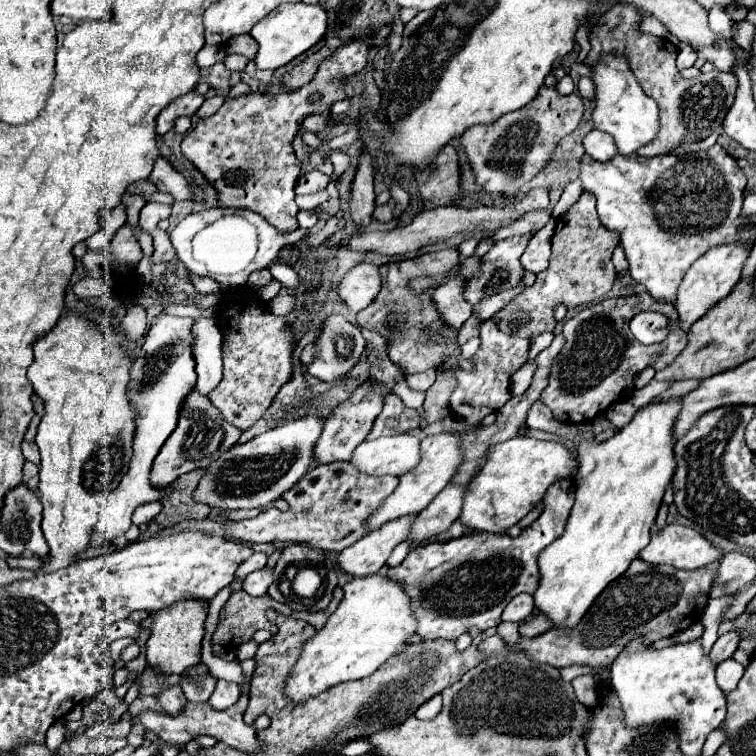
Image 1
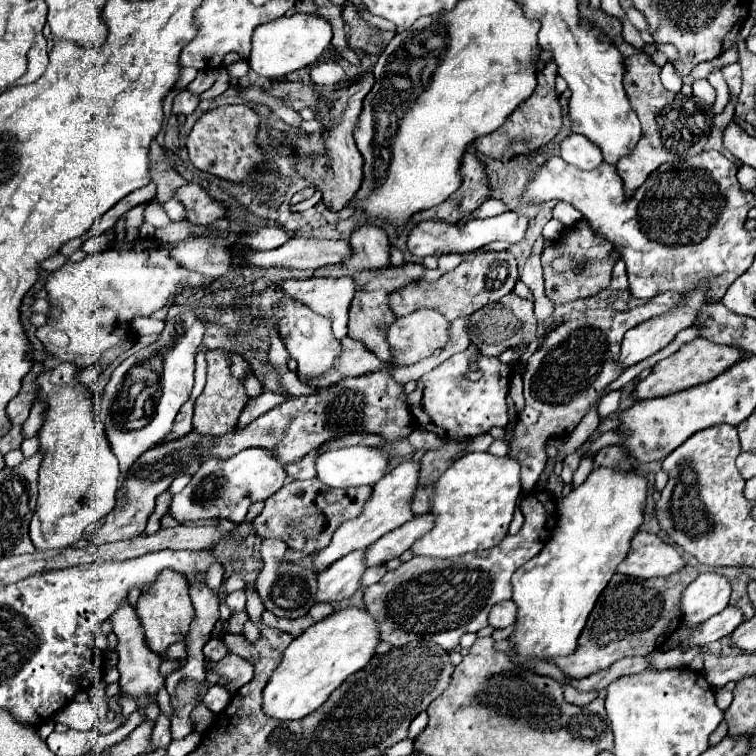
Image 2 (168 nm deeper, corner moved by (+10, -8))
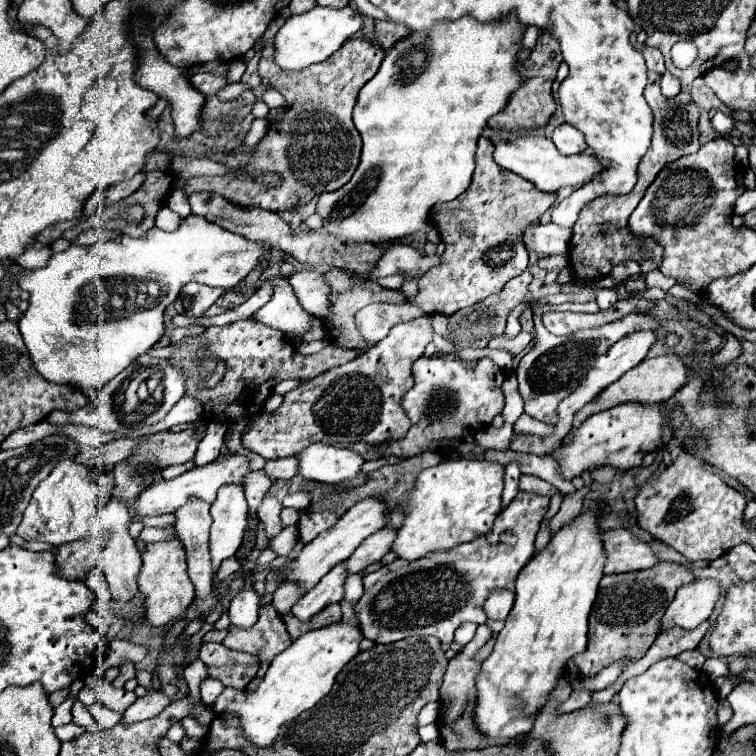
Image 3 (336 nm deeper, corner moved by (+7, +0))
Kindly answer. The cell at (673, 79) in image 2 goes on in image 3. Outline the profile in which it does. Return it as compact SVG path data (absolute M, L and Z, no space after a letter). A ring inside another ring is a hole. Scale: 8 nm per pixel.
M665 71L665 73L663 73L663 79L661 79L661 91L663 91L665 97L675 97L675 95L679 95L679 91L681 91L679 79L677 79L675 75L671 75L669 71Z

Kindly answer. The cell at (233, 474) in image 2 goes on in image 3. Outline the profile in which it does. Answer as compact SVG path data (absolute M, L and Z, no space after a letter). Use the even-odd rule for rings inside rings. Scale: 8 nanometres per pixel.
M227 453L217 457L215 461L203 465L203 467L193 467L191 471L183 473L181 477L175 477L171 481L159 479L157 483L153 483L153 487L147 487L139 499L137 499L137 511L139 515L163 515L163 513L175 513L179 507L183 507L187 501L191 499L199 499L205 503L213 503L217 497L217 491L223 485L243 485L243 479L247 477L247 473L251 473L251 465L249 465L249 457L247 455L239 455L239 453Z

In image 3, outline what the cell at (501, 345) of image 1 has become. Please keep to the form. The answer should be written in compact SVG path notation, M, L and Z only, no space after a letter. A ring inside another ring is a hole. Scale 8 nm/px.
M419 357L413 363L413 377L415 385L403 397L403 409L411 419L411 429L407 437L401 441L377 445L375 451L383 451L385 455L413 457L427 449L439 451L439 443L443 451L447 447L445 443L463 439L463 433L443 433L443 431L449 431L449 427L481 429L485 425L491 425L493 417L501 415L505 407L505 395L501 391L501 385L507 379L507 373L489 357L479 359L477 367L471 371L465 371L459 365L459 361L449 361L443 357L439 359Z

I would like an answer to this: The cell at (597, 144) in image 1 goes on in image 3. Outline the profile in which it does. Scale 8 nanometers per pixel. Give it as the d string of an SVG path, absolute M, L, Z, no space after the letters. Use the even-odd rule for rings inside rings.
M567 123L559 125L553 131L551 141L561 151L561 155L577 155L577 153L585 153L587 151L585 135L581 135L581 131L577 131L575 127L571 127Z

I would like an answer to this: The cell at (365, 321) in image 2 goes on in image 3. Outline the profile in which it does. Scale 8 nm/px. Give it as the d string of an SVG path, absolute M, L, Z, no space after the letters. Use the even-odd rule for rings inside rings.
M331 269L327 273L327 283L331 285L331 321L329 321L331 327L327 329L327 333L329 333L331 343L337 343L347 349L365 349L367 347L367 341L355 327L355 313L361 307L365 307L369 303L379 303L379 301L397 303L397 305L407 301L405 293L401 289L385 289L371 279L357 279L355 275L351 275L349 271L343 271L343 269Z

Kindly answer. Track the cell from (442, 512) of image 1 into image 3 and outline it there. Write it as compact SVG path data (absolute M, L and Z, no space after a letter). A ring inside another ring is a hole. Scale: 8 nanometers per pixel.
M383 527L381 531L369 535L359 545L359 549L347 559L349 573L361 573L371 563L381 561L383 555L387 555L391 551L395 537L397 537L397 529L395 527Z

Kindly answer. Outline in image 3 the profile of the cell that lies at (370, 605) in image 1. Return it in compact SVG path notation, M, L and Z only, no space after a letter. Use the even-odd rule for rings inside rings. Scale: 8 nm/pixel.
M343 619L327 627L307 631L301 635L301 639L295 639L291 647L287 647L271 661L271 667L267 669L265 677L261 679L261 683L253 693L235 691L227 687L219 695L213 709L217 713L221 711L237 713L241 717L241 727L245 735L255 745L267 747L277 739L281 725L293 721L299 713L311 709L331 691L337 673L361 651L359 649L361 641L363 641L361 629Z

